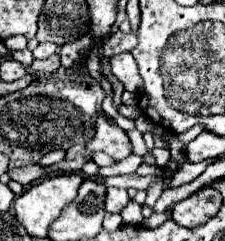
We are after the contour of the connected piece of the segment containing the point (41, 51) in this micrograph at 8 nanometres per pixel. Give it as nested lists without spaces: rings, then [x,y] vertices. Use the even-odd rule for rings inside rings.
[[[40,43],[34,51],[32,51],[32,55],[34,55],[34,59],[48,59],[50,55],[54,55],[58,51],[58,45],[54,45],[54,43]]]

